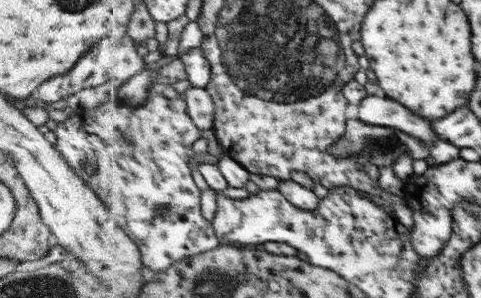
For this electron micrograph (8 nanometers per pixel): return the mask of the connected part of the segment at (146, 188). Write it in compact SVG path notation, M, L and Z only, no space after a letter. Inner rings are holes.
M155 84L151 88L148 98L138 107L127 106L121 103L121 101L114 96L101 100L98 104L88 107L85 110L76 109L71 115L62 122L57 122L54 129L51 130L52 134L56 136L56 142L54 142L55 149L60 153L60 156L68 163L68 166L80 175L86 182L86 185L95 191L96 198L100 199L100 202L104 204L107 214L112 222L115 221L118 213L120 222L123 228L131 235L132 240L140 247L143 254L143 264L153 271L165 271L170 268L176 261L182 260L184 257L194 256L209 250L214 250L221 242L215 234L213 224L206 220L202 216L202 194L200 194L200 188L196 186L194 178L192 178L192 156L194 148L192 144L196 140L200 140L200 129L195 125L191 115L187 111L187 99L185 94L176 90L174 85L160 85Z

